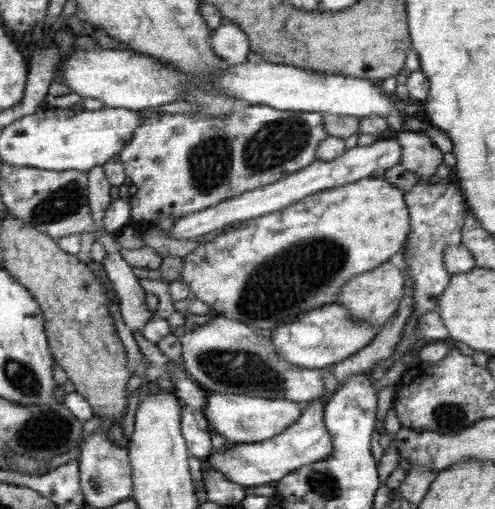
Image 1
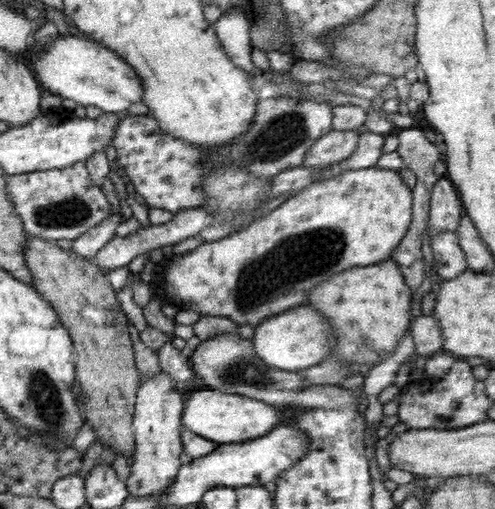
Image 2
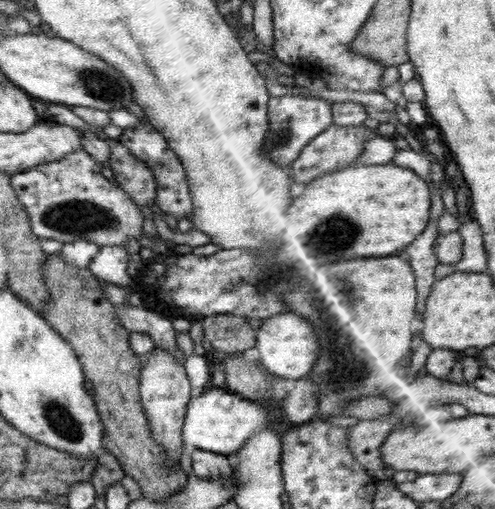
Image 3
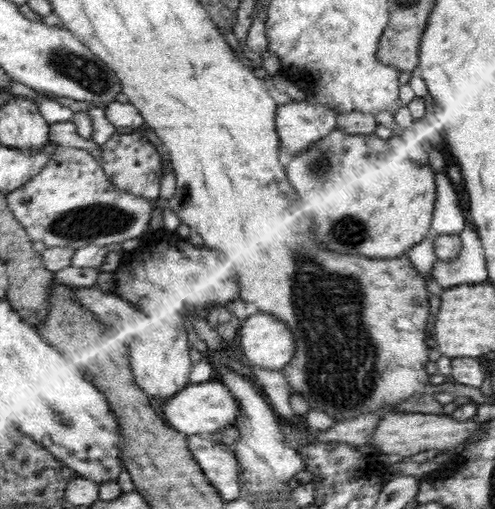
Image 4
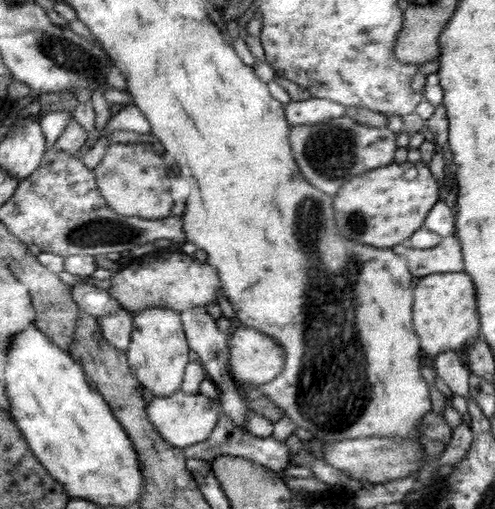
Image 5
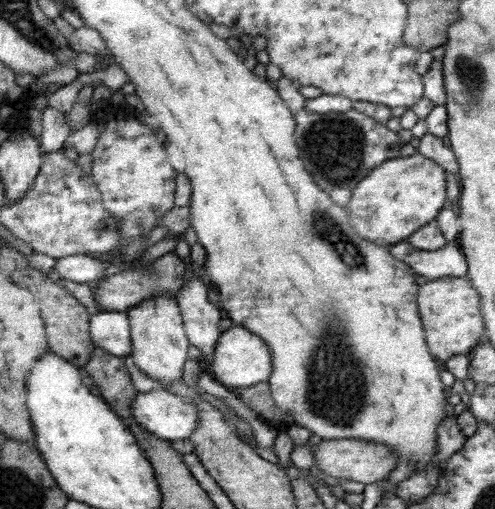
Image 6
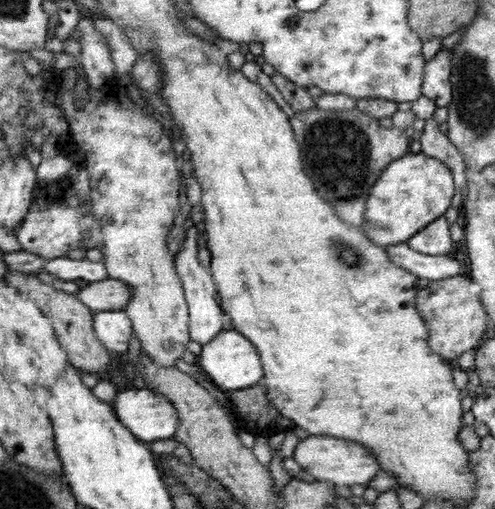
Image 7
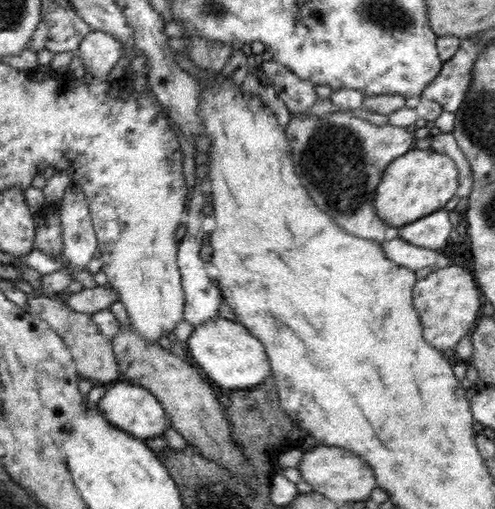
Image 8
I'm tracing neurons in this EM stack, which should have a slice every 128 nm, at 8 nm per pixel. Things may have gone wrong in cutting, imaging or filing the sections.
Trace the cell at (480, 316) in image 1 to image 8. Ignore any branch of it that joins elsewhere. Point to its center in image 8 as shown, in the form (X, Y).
(449, 301)

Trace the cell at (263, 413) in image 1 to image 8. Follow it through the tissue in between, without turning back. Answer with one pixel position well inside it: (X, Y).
(133, 409)

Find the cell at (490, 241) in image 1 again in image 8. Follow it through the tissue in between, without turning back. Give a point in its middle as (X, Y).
(398, 251)

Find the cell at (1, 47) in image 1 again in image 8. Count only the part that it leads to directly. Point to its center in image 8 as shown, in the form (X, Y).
(11, 226)

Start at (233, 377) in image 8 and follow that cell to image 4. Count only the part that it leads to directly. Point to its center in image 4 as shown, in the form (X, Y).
(265, 340)

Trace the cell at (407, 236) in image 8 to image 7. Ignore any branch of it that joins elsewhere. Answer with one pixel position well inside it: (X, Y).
(434, 241)

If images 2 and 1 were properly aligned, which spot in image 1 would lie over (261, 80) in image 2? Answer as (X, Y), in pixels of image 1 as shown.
(265, 83)

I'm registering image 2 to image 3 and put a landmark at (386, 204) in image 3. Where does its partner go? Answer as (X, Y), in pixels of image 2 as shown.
(379, 203)

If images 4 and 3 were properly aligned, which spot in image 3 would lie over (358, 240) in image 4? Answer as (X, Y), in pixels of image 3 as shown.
(357, 233)

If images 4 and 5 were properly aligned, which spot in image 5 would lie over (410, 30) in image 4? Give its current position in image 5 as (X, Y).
(417, 29)

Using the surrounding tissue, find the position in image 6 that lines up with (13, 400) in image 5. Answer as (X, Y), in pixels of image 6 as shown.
(11, 400)

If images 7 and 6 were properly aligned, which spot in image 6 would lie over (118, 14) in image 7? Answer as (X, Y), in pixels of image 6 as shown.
(118, 20)

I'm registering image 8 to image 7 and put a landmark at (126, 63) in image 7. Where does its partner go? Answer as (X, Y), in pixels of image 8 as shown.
(127, 67)

